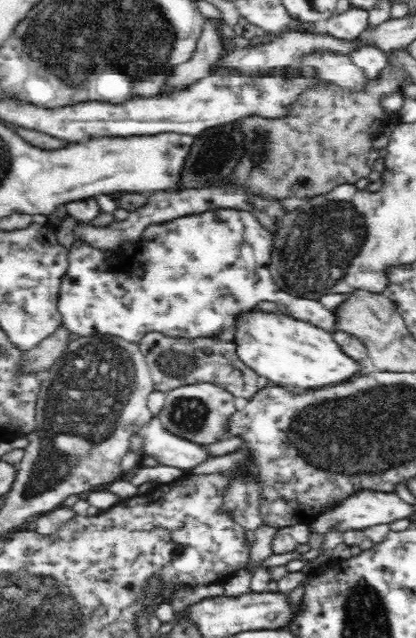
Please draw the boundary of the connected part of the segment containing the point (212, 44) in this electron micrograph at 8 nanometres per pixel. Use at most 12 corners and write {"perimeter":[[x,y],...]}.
{"perimeter":[[208,19],[193,56],[174,67],[164,89],[215,73],[225,53],[217,22]]}

